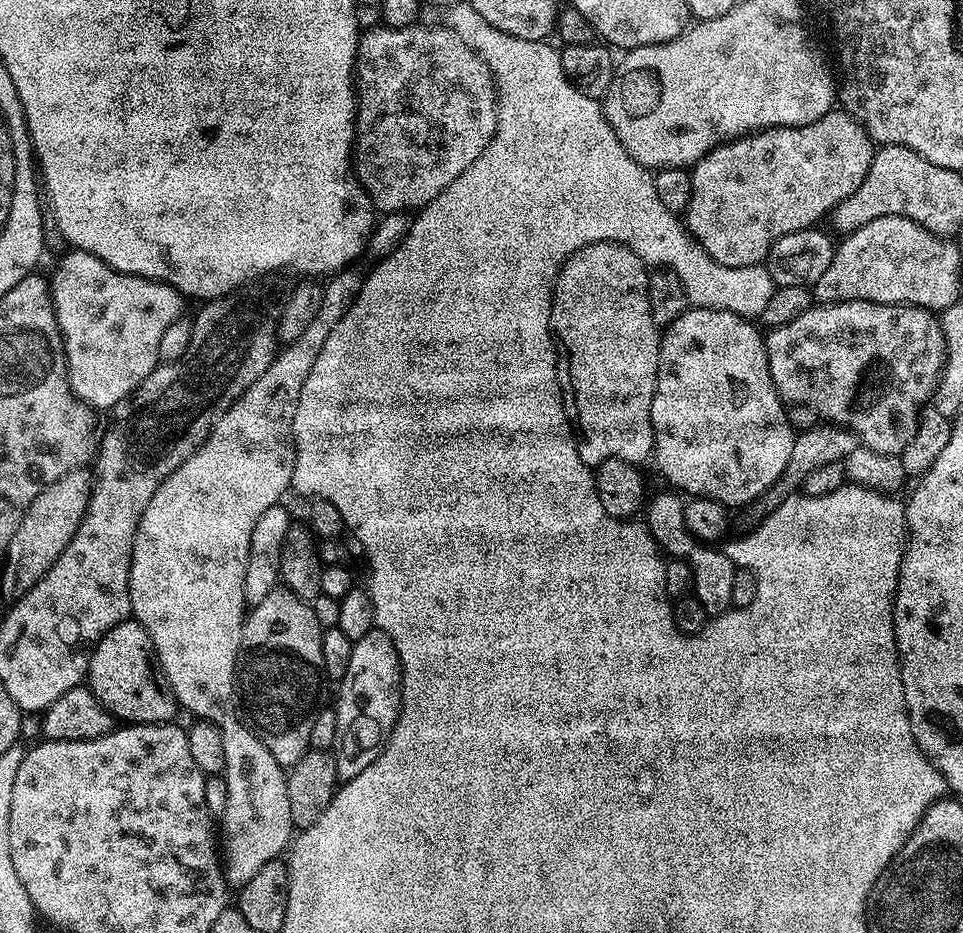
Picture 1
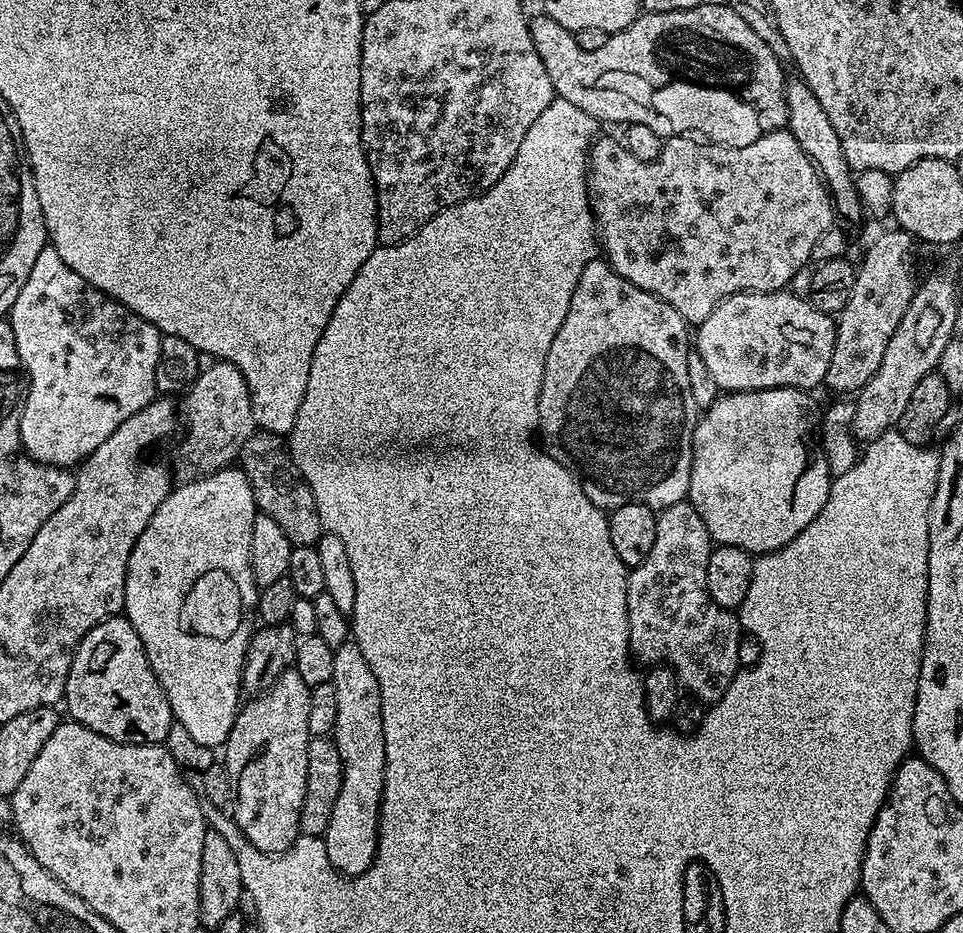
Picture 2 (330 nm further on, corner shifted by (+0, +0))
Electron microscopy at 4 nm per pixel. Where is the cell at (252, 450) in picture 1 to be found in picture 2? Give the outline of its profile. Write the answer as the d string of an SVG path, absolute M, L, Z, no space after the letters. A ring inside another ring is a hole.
M239 466L219 468L208 476L189 479L184 485L173 487L168 493L166 502L150 518L146 530L134 542L134 550L130 554L130 562L126 570L126 598L124 599L123 615L138 630L138 638L142 638L142 646L146 650L146 658L150 658L150 666L164 687L166 698L170 702L172 719L177 725L184 727L184 732L200 748L219 749L226 742L230 730L236 721L236 713L242 707L242 681L244 678L244 655L248 649L248 639L254 631L254 621L257 619L256 602L258 589L254 582L254 574L250 566L250 533L254 531L254 518L258 509L254 502L254 490Z

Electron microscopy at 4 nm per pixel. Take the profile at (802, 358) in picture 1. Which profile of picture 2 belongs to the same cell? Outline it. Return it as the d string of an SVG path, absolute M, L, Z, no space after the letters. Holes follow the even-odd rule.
M787 290L779 292L739 292L733 296L727 296L723 302L716 306L716 309L709 314L695 329L694 332L694 350L706 362L706 367L714 377L714 382L725 392L757 392L767 388L782 388L785 390L813 390L820 388L824 383L824 375L830 362L830 354L834 354L834 338L836 337L836 320L827 316L822 310L813 306L807 298L796 296Z

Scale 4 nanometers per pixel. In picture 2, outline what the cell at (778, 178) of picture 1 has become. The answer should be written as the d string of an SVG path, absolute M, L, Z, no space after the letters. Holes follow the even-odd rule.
M787 130L768 132L762 138L758 138L758 142L750 142L750 146L737 148L701 142L687 135L669 136L664 140L664 149L654 162L638 162L638 158L634 158L634 154L630 154L630 150L626 150L619 139L611 140L608 136L602 136L593 143L588 153L588 201L596 218L599 247L608 265L618 274L622 274L622 278L634 282L634 286L674 306L674 310L678 310L678 314L682 314L682 318L687 320L689 325L701 324L727 296L739 292L779 292L787 289L794 274L798 274L798 270L802 270L812 260L814 242L818 242L818 238L822 238L822 234L826 234L828 229L833 227L832 196L829 195L818 170L810 162L806 150L798 146L794 134L790 134Z

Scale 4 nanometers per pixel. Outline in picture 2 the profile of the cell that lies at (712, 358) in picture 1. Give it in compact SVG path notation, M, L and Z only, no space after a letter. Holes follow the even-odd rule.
M767 388L757 392L729 392L717 396L716 401L709 408L703 409L692 435L692 465L690 466L690 486L686 499L694 506L694 510L698 510L698 518L702 518L706 530L712 535L712 539L717 545L738 546L753 554L776 551L786 546L794 538L798 538L798 534L802 534L802 530L806 530L806 526L810 526L810 522L814 522L814 518L818 518L822 506L826 506L826 498L830 494L830 486L834 477L828 473L826 458L823 450L820 449L818 408L816 412L816 404L808 396L811 395L804 390L782 388Z

